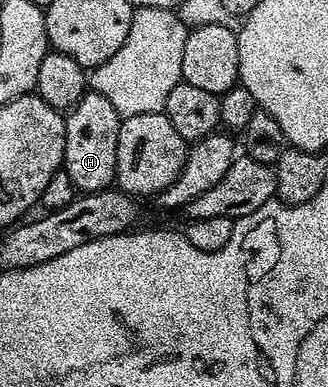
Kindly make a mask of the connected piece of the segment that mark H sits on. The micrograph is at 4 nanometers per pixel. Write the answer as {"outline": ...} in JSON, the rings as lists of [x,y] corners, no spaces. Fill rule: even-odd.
{"outline":[[[87,90],[65,114],[63,166],[80,193],[104,190],[116,178],[117,145],[122,118],[104,95]]]}

